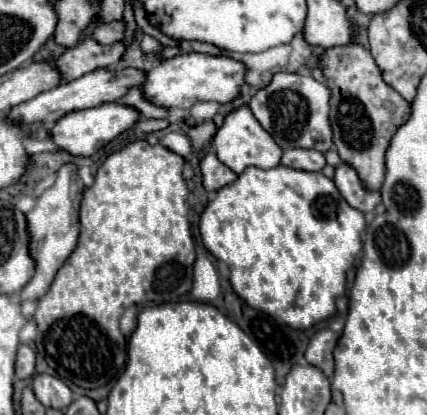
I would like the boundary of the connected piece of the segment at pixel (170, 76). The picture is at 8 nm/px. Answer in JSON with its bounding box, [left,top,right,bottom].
[140,53,244,109]

